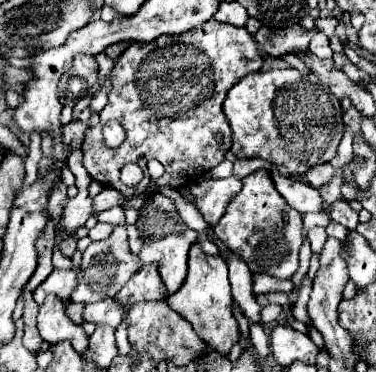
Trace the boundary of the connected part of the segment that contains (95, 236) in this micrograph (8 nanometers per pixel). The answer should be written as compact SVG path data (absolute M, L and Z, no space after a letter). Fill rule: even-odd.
M97 223L89 231L89 237L91 237L91 241L101 241L101 239L107 239L111 233L113 233L113 225L109 225L109 223Z

